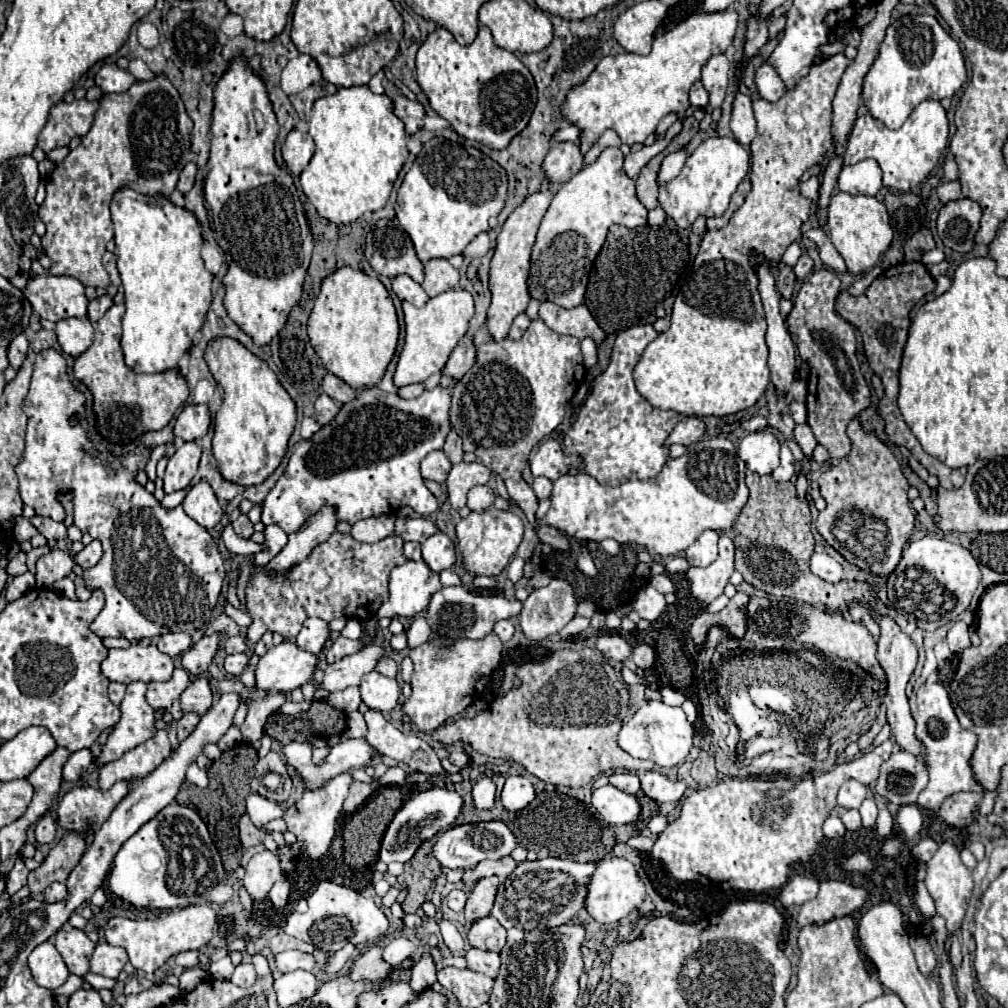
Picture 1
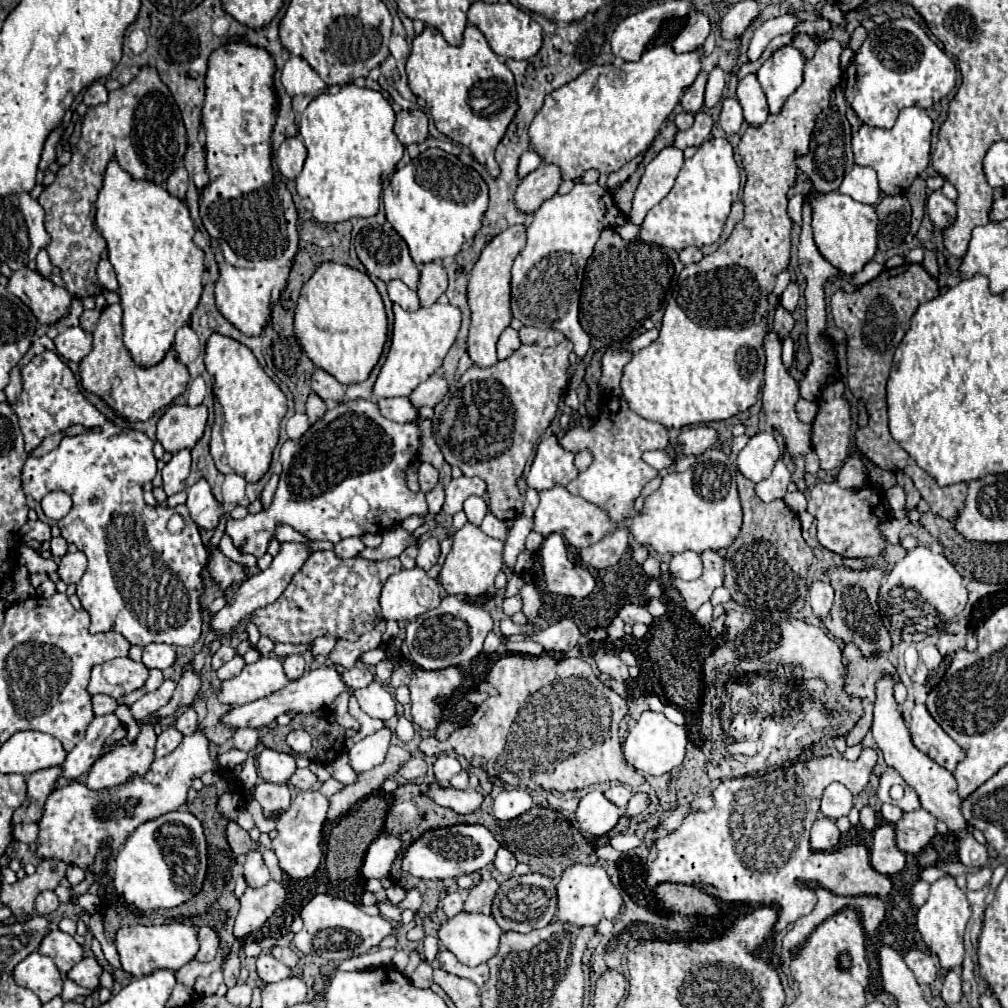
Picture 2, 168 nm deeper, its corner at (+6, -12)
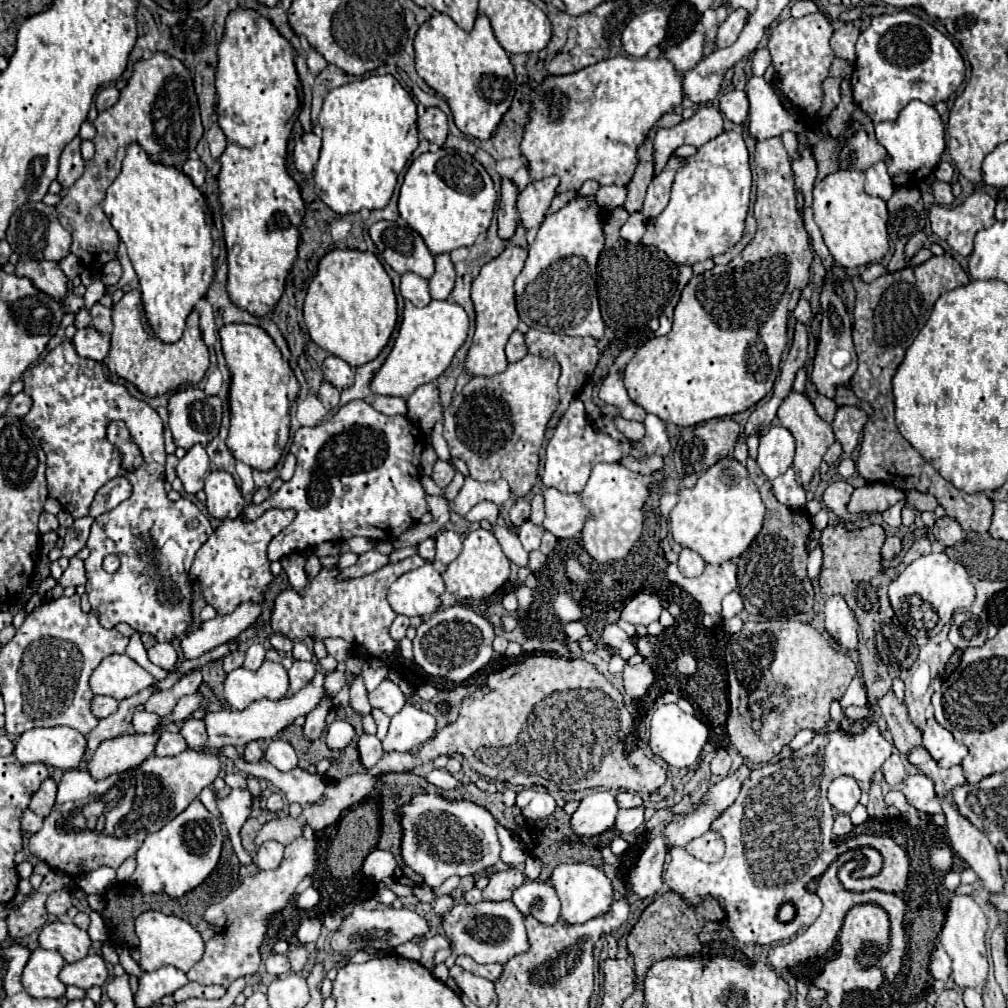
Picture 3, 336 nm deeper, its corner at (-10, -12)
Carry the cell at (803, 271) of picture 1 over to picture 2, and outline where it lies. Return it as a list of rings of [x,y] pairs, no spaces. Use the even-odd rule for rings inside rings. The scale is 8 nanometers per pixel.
[[[790,282],[788,288],[784,290],[782,298],[780,298],[782,308],[786,308],[788,312],[794,312],[794,308],[796,308],[796,304],[798,304],[798,296],[800,296],[800,292],[798,292],[798,284],[796,284],[796,282]]]

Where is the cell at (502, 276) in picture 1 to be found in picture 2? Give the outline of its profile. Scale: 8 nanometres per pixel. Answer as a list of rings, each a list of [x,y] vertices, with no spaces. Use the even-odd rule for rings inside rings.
[[[510,226],[504,232],[500,232],[480,254],[478,262],[472,268],[470,280],[468,280],[468,306],[472,312],[470,330],[468,330],[468,356],[474,366],[486,368],[498,362],[496,358],[496,342],[504,328],[508,328],[512,314],[510,314],[510,270],[514,264],[514,258],[520,254],[520,250],[526,244],[526,226]]]

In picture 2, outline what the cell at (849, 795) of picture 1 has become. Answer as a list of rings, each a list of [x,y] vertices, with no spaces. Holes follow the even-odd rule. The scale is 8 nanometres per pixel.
[[[828,784],[828,788],[824,788],[820,812],[826,818],[838,820],[840,816],[848,816],[850,808],[852,808],[852,794],[844,784]]]

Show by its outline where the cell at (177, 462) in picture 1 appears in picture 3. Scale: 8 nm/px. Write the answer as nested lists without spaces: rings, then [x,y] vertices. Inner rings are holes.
[[[202,444],[192,446],[186,452],[186,456],[178,462],[176,472],[178,472],[178,478],[182,480],[184,490],[188,494],[200,492],[204,488],[206,476],[210,474],[210,458],[208,458],[204,446]]]

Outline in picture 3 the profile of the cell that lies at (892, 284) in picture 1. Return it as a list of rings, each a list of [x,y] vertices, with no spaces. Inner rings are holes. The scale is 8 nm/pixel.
[[[946,254],[940,258],[932,256],[920,266],[908,266],[898,272],[890,272],[870,284],[864,284],[858,276],[852,278],[852,284],[856,288],[852,336],[858,354],[858,370],[852,378],[852,390],[854,394],[858,394],[858,398],[868,400],[874,406],[874,416],[864,426],[858,472],[864,476],[866,482],[884,482],[902,490],[916,488],[934,494],[946,514],[950,518],[956,518],[964,530],[988,532],[992,518],[990,498],[984,492],[966,494],[964,490],[958,490],[954,484],[944,480],[898,432],[894,420],[892,378],[896,374],[896,368],[902,364],[908,346],[914,342],[920,328],[926,324],[932,306],[940,298],[940,294],[966,286],[968,282],[970,278],[962,270],[962,266]]]

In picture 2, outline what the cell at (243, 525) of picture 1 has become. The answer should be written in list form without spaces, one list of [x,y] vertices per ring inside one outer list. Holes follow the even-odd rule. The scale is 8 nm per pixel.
[[[350,400],[326,410],[326,414],[316,424],[312,424],[300,440],[286,440],[282,444],[280,448],[282,474],[272,504],[260,510],[258,514],[248,514],[242,520],[234,518],[226,520],[226,530],[234,546],[260,558],[266,554],[278,524],[292,526],[310,540],[328,540],[336,544],[344,538],[362,536],[366,532],[382,534],[386,528],[400,524],[404,518],[412,514],[426,516],[428,508],[424,492],[412,492],[404,484],[404,470],[410,466],[412,460],[418,458],[420,452],[420,434],[426,436],[432,434],[430,420],[424,418],[422,426],[416,426],[412,422],[398,424],[384,418],[376,402],[370,400]]]

